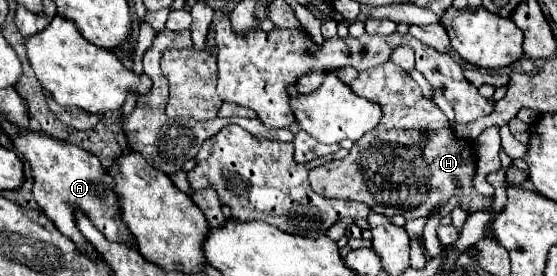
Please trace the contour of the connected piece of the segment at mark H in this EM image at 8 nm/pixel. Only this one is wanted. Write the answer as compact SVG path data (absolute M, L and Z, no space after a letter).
M385 62L377 68L369 68L369 72L359 72L357 80L353 80L349 86L359 96L377 100L377 104L381 104L383 108L383 118L373 132L367 132L361 140L353 144L351 152L343 160L333 160L329 164L311 168L309 182L313 184L313 190L317 194L325 198L357 200L369 204L373 212L379 212L383 216L401 214L407 220L429 216L433 208L443 206L447 198L451 198L453 194L461 196L461 208L467 212L475 212L491 204L491 198L477 194L477 190L471 184L471 174L475 172L475 162L477 162L475 150L471 150L471 144L467 140L459 140L451 134L447 116L439 110L435 102L423 98L421 88L403 68L399 68L393 62Z

